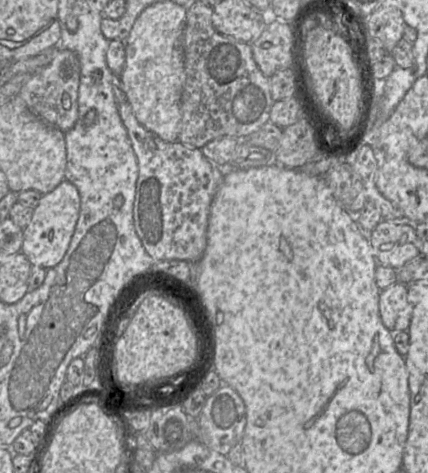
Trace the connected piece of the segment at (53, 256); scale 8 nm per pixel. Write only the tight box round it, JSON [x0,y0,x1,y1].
[21,180,79,269]

